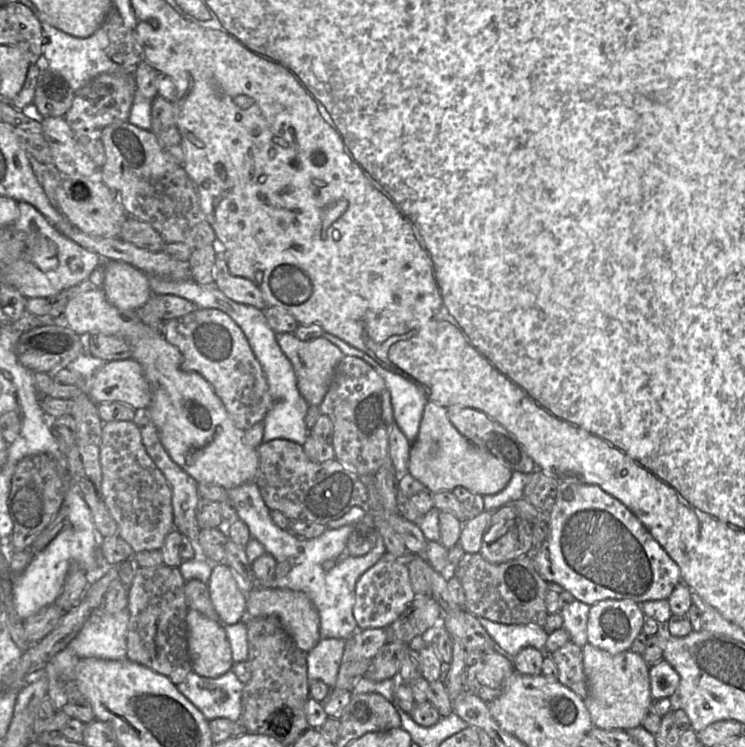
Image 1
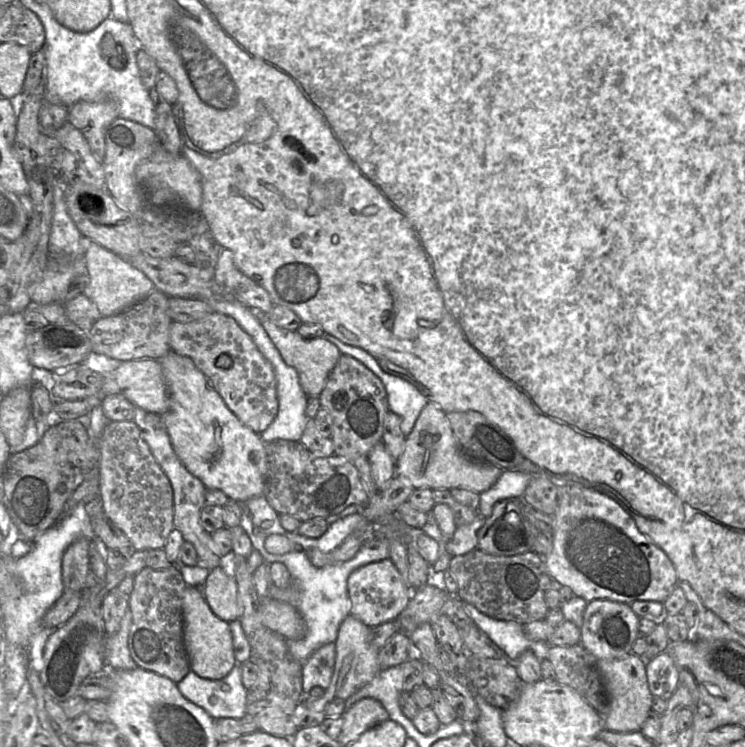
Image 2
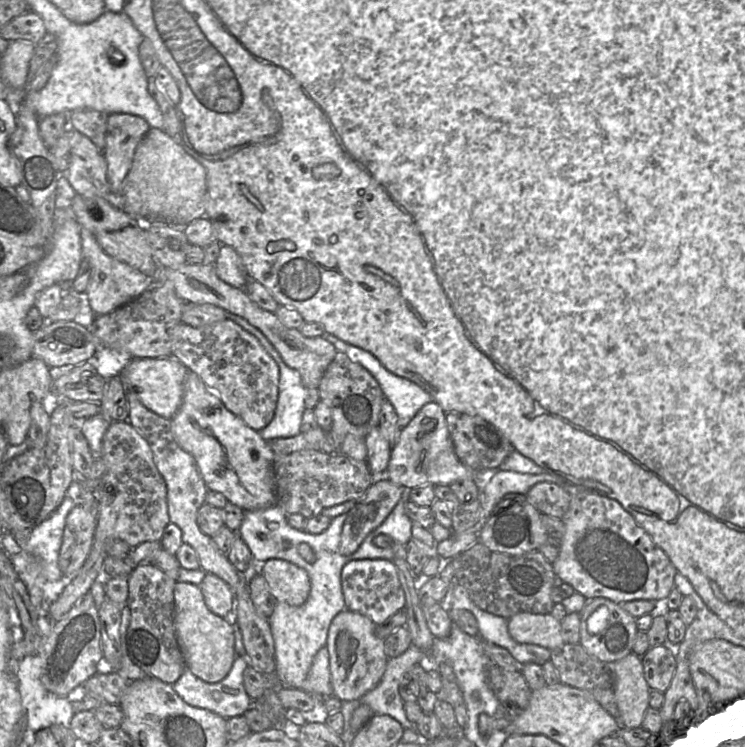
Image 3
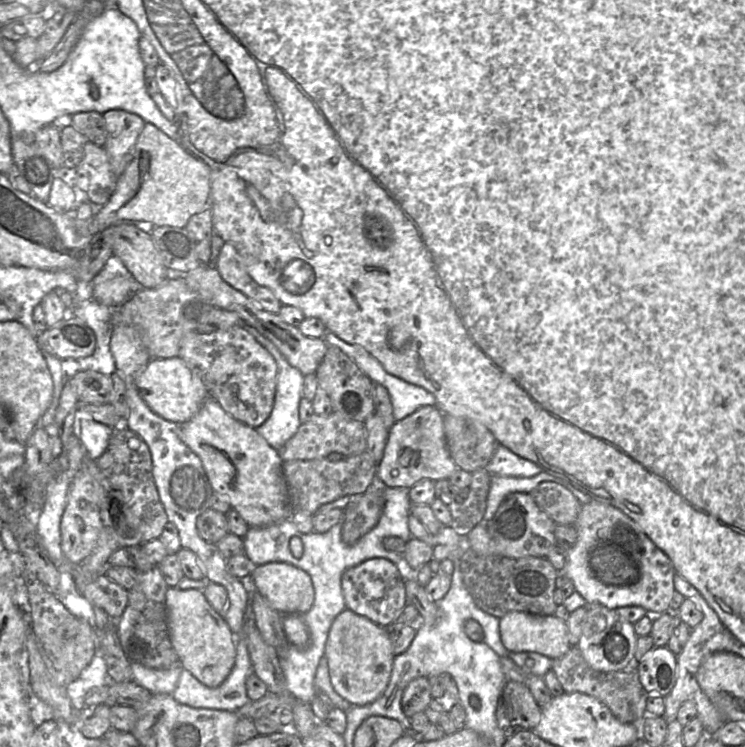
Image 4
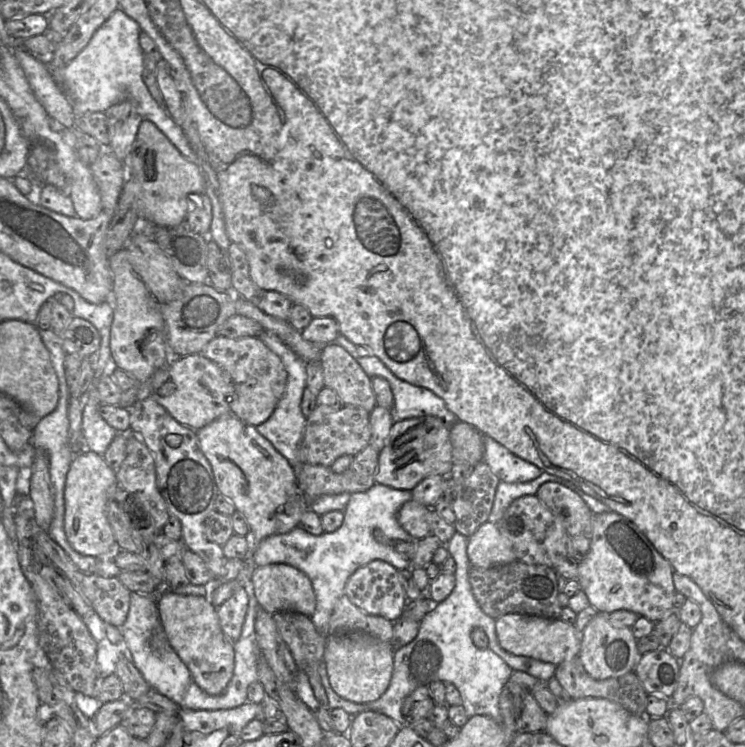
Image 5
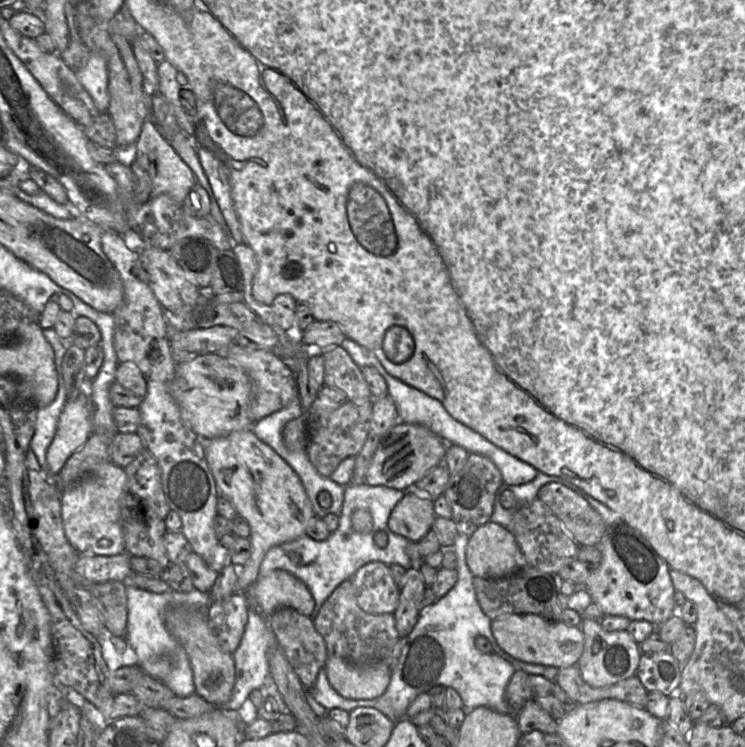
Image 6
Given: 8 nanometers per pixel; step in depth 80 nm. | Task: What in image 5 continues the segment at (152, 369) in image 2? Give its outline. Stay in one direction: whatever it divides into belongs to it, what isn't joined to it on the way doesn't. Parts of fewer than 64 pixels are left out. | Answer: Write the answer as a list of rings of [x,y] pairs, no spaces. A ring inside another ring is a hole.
[[[201,354],[173,357],[166,367],[154,373],[151,388],[158,404],[176,421],[196,432],[217,418],[231,414],[229,398],[234,392],[233,383],[216,363]]]

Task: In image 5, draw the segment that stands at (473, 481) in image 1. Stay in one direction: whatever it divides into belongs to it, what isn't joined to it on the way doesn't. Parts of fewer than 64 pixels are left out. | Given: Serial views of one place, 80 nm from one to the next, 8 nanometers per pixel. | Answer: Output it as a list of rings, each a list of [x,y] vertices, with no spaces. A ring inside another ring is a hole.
[[[430,415],[395,420],[385,445],[379,452],[375,482],[411,491],[427,476],[448,476],[454,464],[450,426],[441,418]]]

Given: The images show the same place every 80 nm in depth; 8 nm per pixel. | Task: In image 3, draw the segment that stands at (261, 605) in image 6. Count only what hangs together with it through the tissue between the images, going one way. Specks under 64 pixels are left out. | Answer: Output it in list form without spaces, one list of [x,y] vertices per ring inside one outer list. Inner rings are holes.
[[[271,559],[260,564],[260,573],[277,602],[290,606],[301,606],[306,602],[311,584],[304,569],[285,560]]]

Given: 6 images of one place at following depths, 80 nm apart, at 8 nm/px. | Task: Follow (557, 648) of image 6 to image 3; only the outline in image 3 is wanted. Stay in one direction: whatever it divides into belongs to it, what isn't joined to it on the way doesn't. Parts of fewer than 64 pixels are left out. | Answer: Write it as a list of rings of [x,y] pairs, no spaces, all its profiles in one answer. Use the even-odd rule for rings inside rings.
[[[517,613],[508,619],[508,632],[518,643],[534,644],[549,650],[565,644],[561,634],[561,622],[550,613]]]

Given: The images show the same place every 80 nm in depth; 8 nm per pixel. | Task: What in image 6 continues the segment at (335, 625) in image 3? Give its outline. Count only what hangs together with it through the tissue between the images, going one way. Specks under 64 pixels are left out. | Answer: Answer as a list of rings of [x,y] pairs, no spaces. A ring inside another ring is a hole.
[[[330,656],[325,664],[330,685],[344,698],[369,700],[383,695],[390,683],[392,670],[383,662],[356,666]]]

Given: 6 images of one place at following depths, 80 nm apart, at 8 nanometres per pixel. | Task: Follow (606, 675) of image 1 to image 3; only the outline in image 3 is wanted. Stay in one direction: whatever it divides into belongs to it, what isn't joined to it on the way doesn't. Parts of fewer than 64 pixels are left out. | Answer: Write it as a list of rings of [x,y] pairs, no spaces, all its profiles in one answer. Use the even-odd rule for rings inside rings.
[[[630,653],[612,662],[614,694],[622,728],[640,729],[649,709],[650,688],[645,680],[642,659]]]

